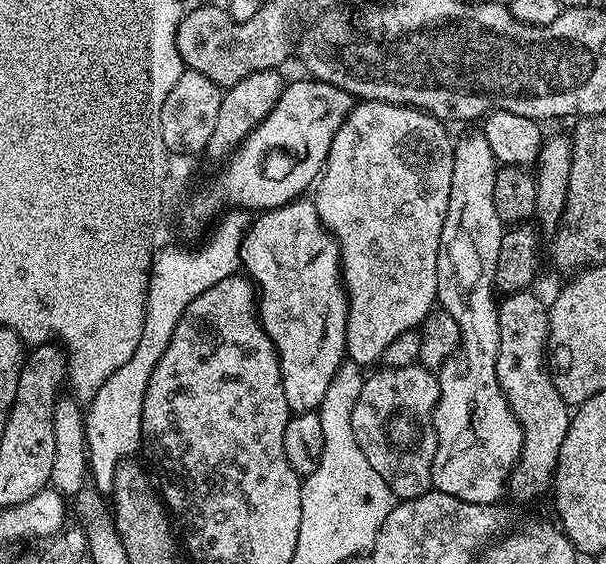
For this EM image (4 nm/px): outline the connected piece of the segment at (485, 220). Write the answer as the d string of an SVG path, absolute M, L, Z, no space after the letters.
M480 132L466 134L452 146L452 188L448 196L448 208L444 216L444 228L440 232L440 248L436 264L438 285L437 305L452 320L456 320L460 341L458 348L442 361L436 371L438 402L434 406L434 437L438 439L432 460L433 489L448 492L461 502L488 506L497 503L507 485L522 451L522 429L510 410L504 392L496 380L496 352L500 342L498 305L493 289L496 260L500 256L500 244L504 223L493 204L493 180L496 163L488 140Z

